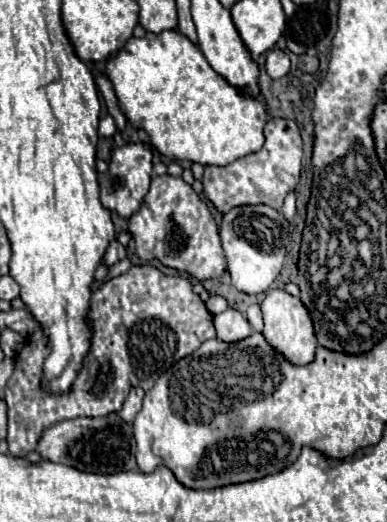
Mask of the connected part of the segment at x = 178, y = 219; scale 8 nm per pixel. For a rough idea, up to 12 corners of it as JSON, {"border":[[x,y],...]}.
{"border":[[152,177],[136,253],[200,281],[226,271],[216,223],[182,177]]}

